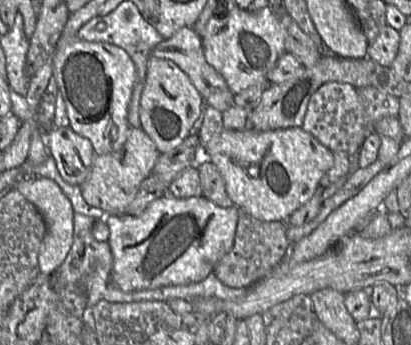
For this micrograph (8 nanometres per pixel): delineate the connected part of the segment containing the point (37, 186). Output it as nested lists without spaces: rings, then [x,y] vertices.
[[[39,177],[31,181],[17,181],[16,189],[40,212],[46,226],[46,233],[38,255],[40,272],[52,275],[65,261],[73,244],[74,215],[70,200],[60,186],[49,178]]]

